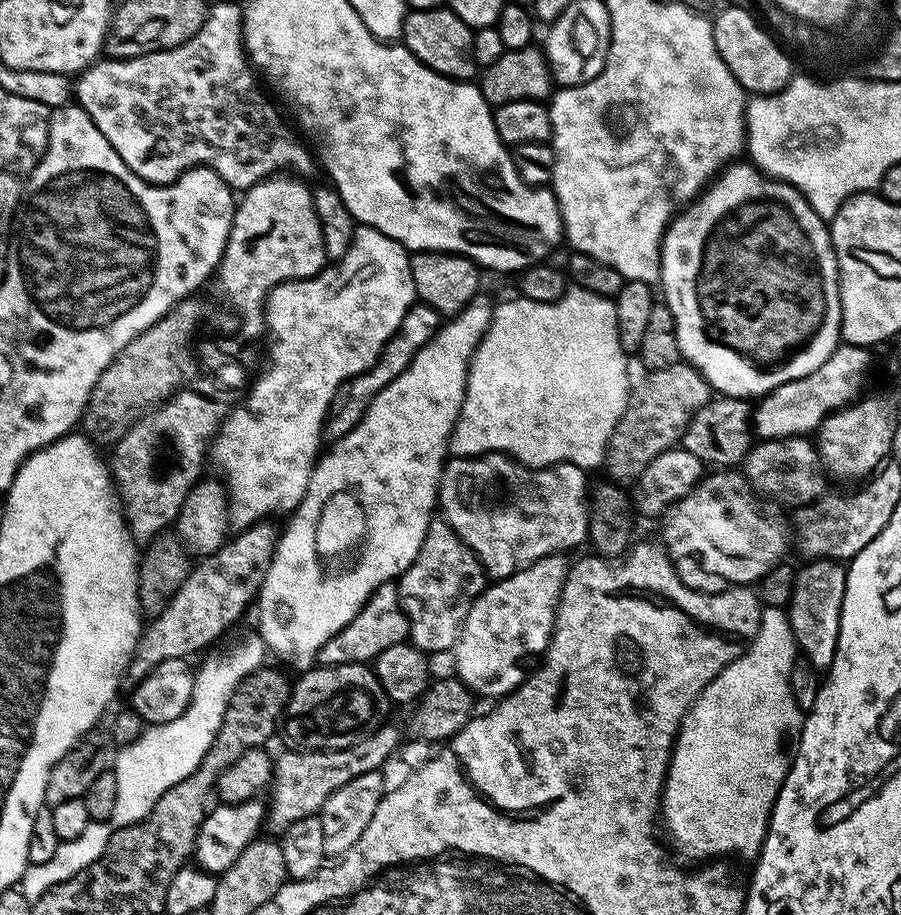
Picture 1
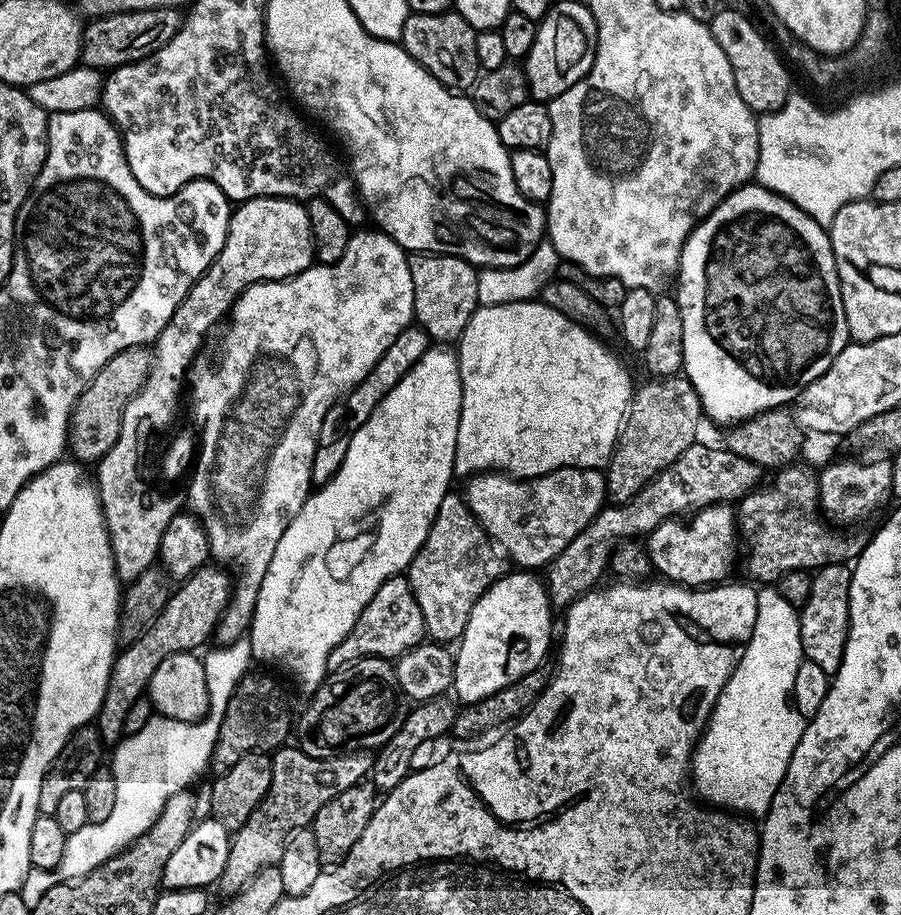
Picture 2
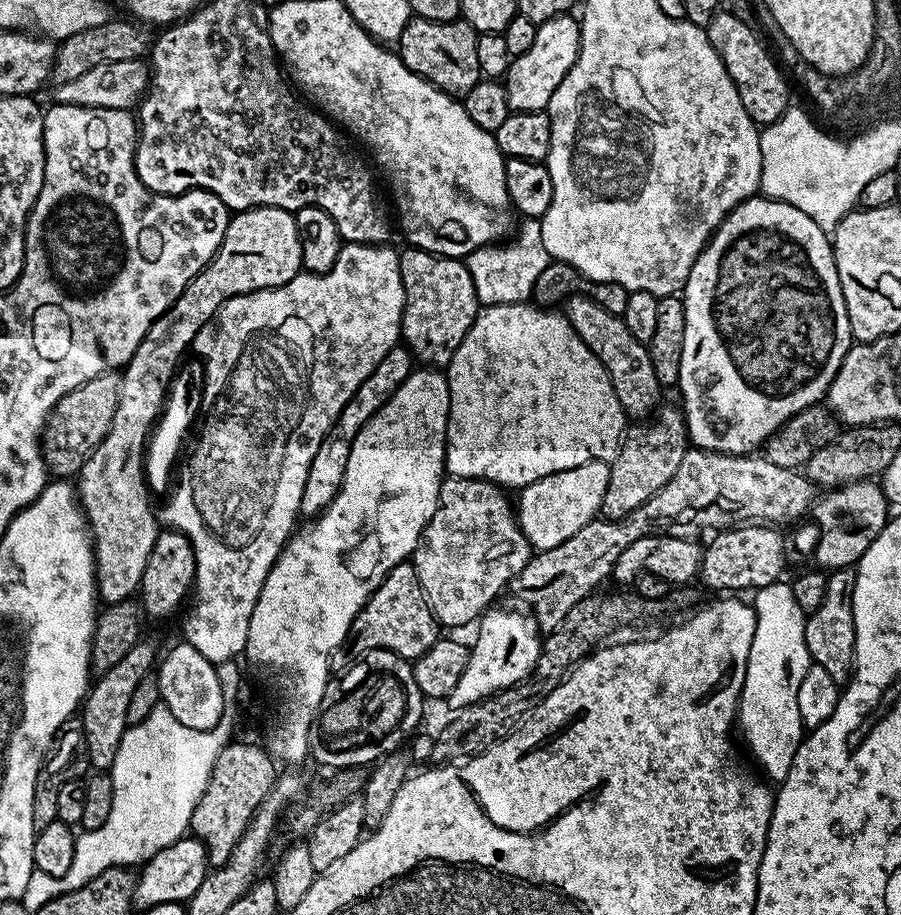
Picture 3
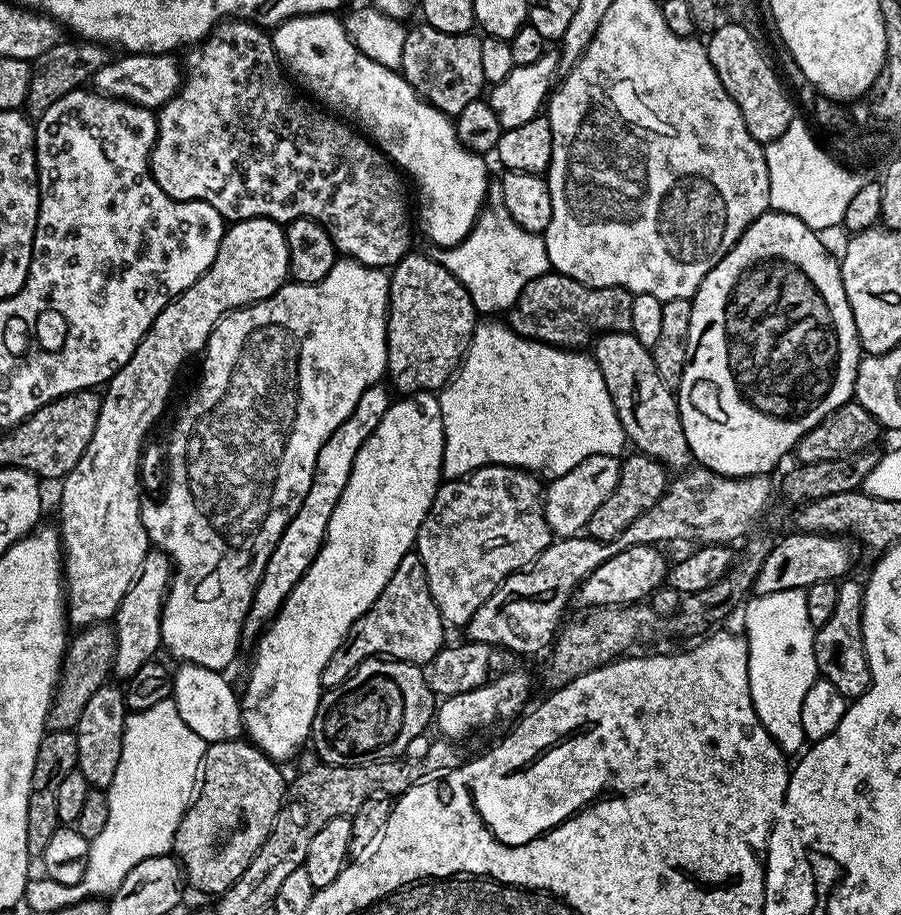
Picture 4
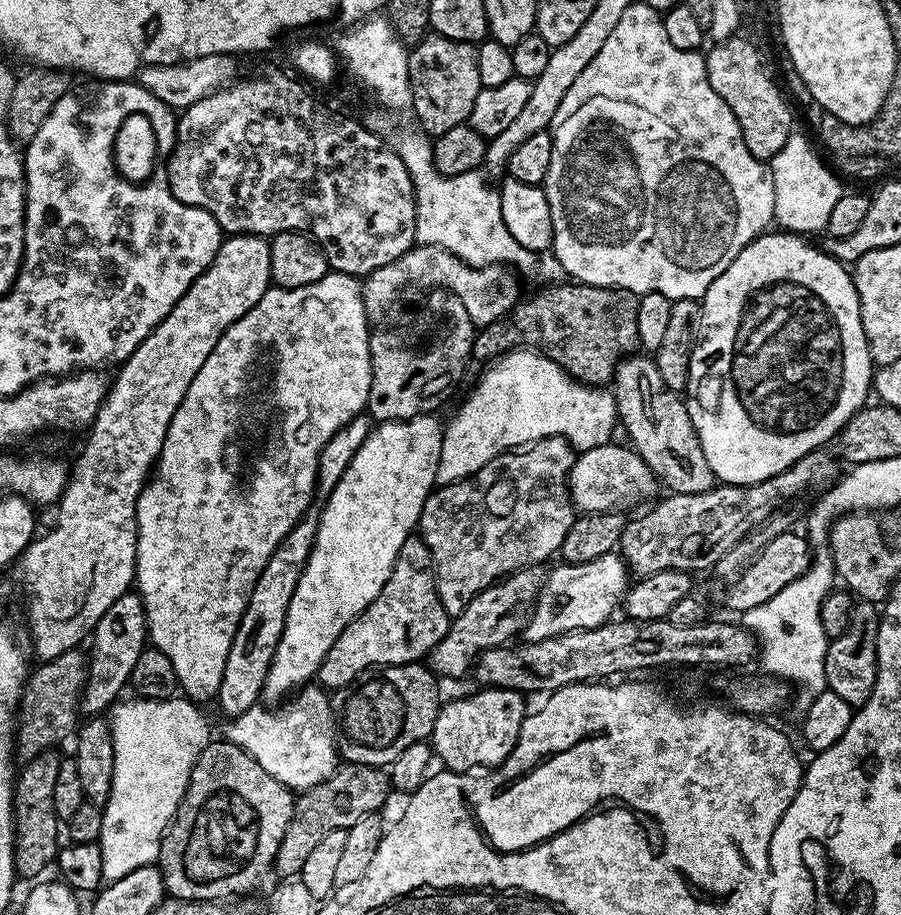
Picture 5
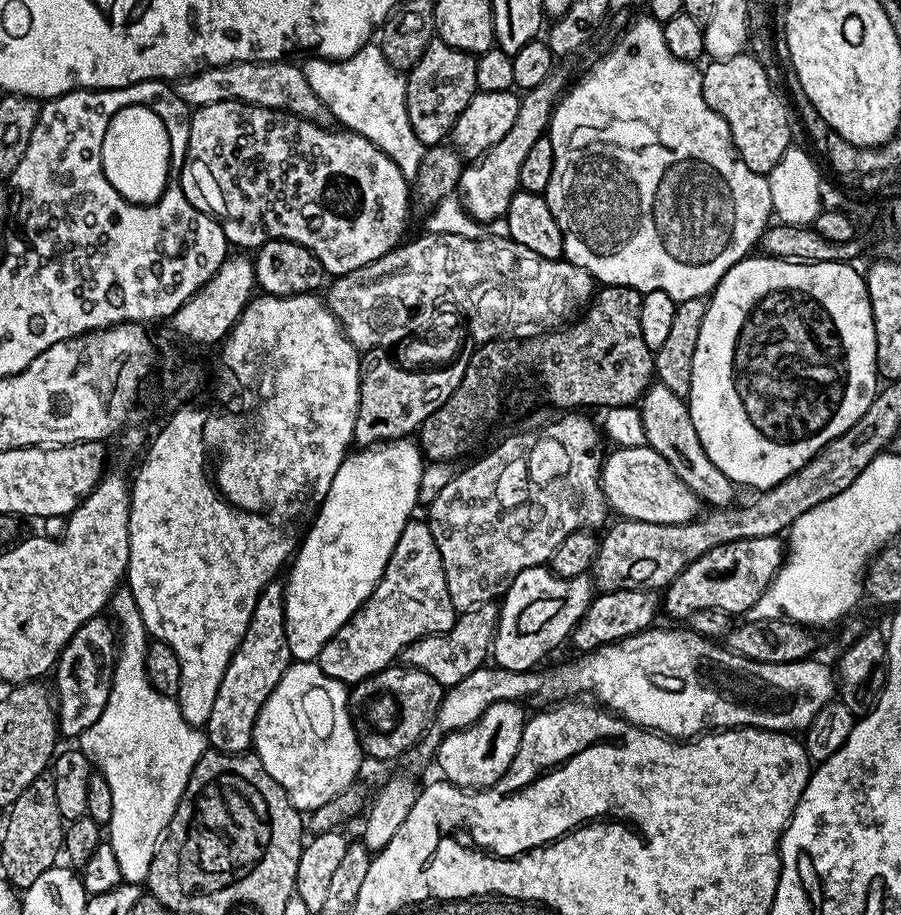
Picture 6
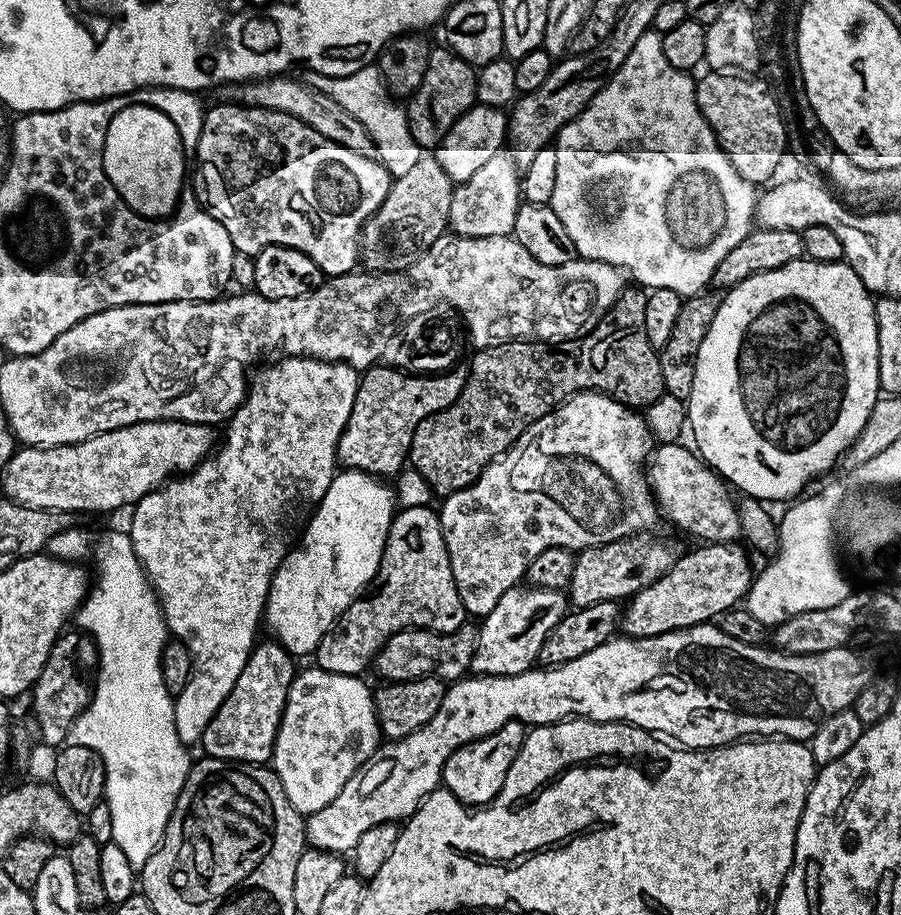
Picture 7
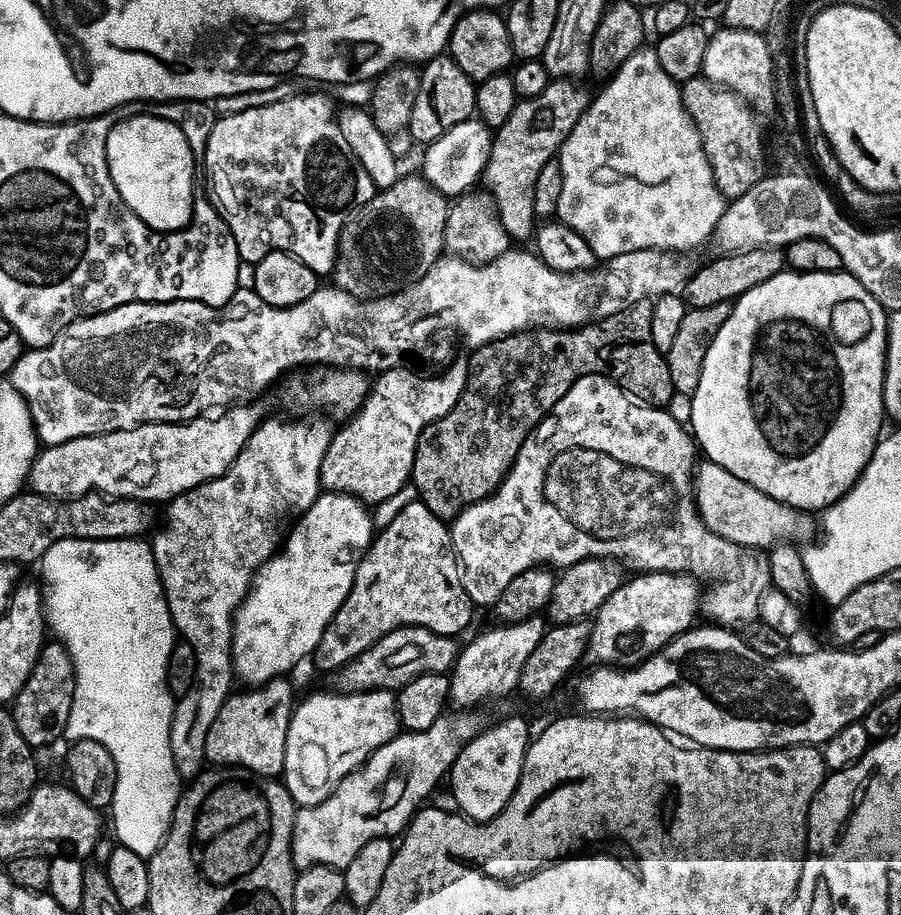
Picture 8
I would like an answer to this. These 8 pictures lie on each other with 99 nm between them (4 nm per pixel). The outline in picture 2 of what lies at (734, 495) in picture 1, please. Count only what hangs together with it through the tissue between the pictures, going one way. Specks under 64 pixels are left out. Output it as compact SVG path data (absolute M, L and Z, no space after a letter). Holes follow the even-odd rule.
M728 502L701 508L685 520L677 518L662 522L646 537L649 562L653 569L661 572L665 581L683 584L693 590L715 586L731 577L728 575L736 560L736 544L738 548L736 514L733 505Z

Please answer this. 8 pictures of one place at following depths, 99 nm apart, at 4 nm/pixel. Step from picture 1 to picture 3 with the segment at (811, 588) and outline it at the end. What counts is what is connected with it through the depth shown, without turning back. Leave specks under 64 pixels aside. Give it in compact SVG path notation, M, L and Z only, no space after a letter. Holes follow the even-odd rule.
M837 568L828 576L826 594L822 606L814 610L804 622L804 641L806 650L814 664L822 666L841 686L852 678L852 669L856 663L856 631L854 630L854 606L852 591L856 573L852 568Z

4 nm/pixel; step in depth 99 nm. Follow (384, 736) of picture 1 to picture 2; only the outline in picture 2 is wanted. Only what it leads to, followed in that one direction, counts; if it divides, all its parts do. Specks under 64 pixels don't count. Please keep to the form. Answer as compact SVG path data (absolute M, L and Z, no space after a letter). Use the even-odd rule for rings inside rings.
M281 746L271 753L270 790L262 798L262 802L258 802L258 806L250 814L250 818L246 818L246 822L231 833L232 845L230 846L230 854L226 858L226 870L222 870L222 874L214 885L215 891L221 892L221 897L227 898L233 896L238 890L242 890L242 886L246 884L248 879L254 874L258 874L258 870L262 870L266 865L279 865L282 850L292 831L295 828L309 827L312 819L318 814L318 810L322 810L322 806L326 806L326 802L330 802L330 798L342 794L342 790L350 790L350 786L361 783L372 770L373 753L368 750L350 752L346 756L335 756L323 760L322 758L310 758L310 754L306 754L298 746L288 747Z

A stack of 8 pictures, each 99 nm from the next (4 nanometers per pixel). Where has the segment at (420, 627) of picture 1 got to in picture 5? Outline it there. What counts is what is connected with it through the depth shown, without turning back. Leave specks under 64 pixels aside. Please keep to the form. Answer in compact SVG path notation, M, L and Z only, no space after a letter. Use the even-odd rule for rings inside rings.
M547 436L523 450L504 452L486 462L465 480L437 487L422 506L418 535L426 542L432 555L432 571L436 574L436 589L449 617L461 616L466 606L482 590L518 568L543 565L547 556L555 557L570 530L574 505L568 495L568 473L572 471L574 449L560 436ZM548 500L560 500L560 506L544 506Z

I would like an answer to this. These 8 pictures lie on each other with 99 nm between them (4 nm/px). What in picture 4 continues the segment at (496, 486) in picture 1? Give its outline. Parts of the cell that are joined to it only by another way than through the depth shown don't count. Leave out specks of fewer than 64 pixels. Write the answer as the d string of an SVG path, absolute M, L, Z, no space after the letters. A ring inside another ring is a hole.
M591 456L582 461L574 470L555 477L547 485L544 501L544 517L549 528L557 537L575 536L587 525L590 514L606 502L606 498L618 486L621 461L615 456Z

